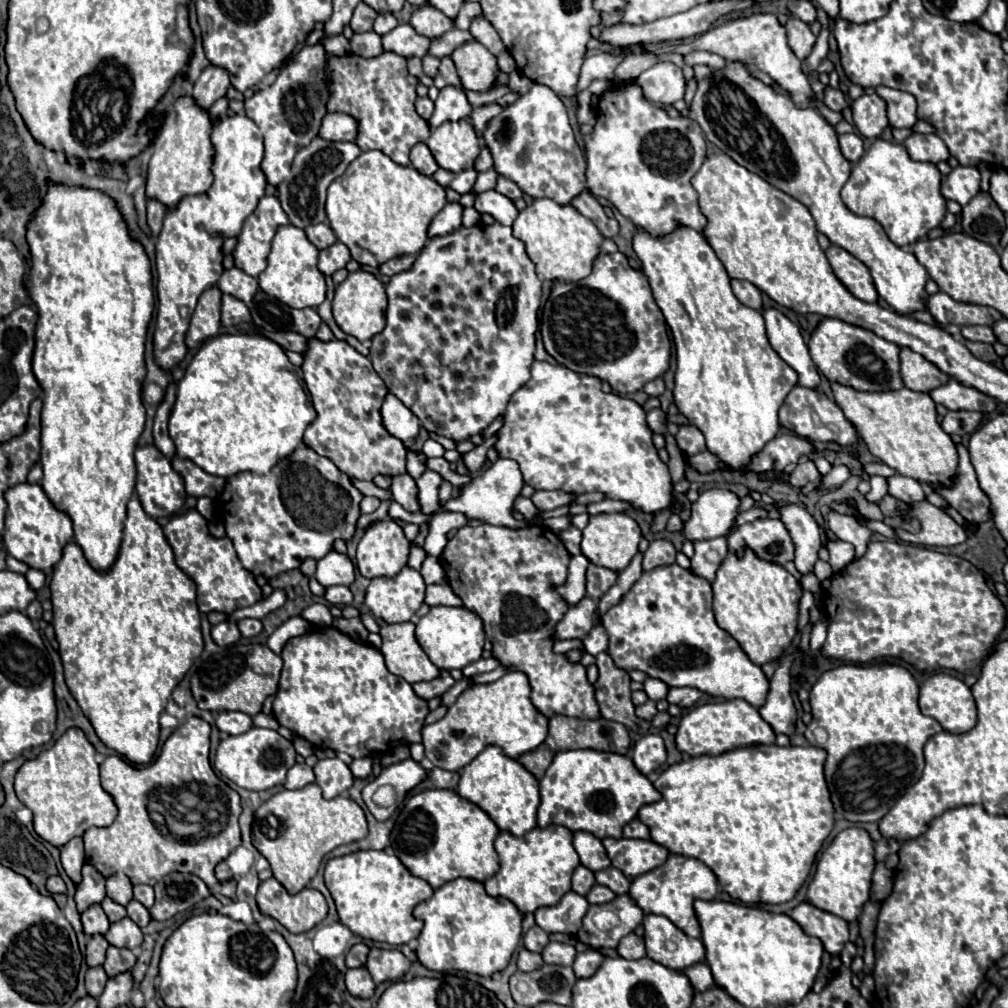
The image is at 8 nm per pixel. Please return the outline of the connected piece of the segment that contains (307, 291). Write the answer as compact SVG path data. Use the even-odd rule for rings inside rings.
M292 224L280 226L272 240L272 248L268 254L268 266L258 276L260 288L268 296L288 304L290 308L308 308L308 306L316 308L326 298L324 274L316 268L316 262L318 262L318 248L308 240L306 232Z

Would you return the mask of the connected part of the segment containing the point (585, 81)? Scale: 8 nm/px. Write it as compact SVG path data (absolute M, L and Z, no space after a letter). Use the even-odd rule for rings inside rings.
M608 52L586 58L582 64L582 70L580 70L580 78L578 78L578 92L586 90L590 86L590 82L596 78L608 78L610 80L614 76L614 68L618 66L618 62L622 58L624 58L624 54L612 56Z

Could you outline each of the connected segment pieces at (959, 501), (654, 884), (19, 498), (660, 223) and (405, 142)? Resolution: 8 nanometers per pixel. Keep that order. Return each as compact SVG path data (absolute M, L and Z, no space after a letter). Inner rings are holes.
M960 443L957 444L958 456L958 478L954 482L952 488L936 488L950 506L954 506L968 522L974 524L982 524L994 518L992 510L990 510L990 498L984 494L984 490L980 488L974 468L970 464L970 456L968 450Z
M670 854L662 866L638 876L630 886L630 896L636 900L636 904L640 904L644 914L666 916L690 938L700 938L702 934L700 922L694 912L694 900L698 898L714 900L716 892L718 892L718 880L714 872L704 862L690 856L680 856L680 854Z
M22 482L4 492L6 508L6 528L4 528L4 546L10 556L20 562L26 562L30 568L50 570L62 556L62 548L72 540L72 520L70 516L56 508L54 502L46 496L40 484Z
M636 80L612 84L598 102L598 120L594 132L584 136L586 148L586 180L594 196L610 200L618 212L630 218L638 228L648 230L652 236L672 232L678 224L690 226L698 232L704 228L704 214L696 204L696 190L690 178L698 172L706 158L706 140L700 126L690 118L672 118L666 110L650 102Z
M382 52L374 58L356 54L326 54L328 92L326 112L344 112L358 122L356 146L362 152L380 150L400 166L410 166L410 150L414 144L428 140L430 126L414 108L418 78L406 70L406 58L396 52Z

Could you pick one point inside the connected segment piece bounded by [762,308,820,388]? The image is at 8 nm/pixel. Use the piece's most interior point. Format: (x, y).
(784, 336)

